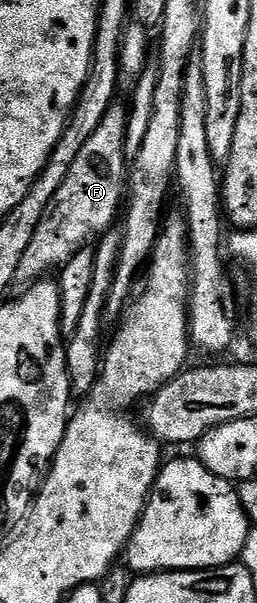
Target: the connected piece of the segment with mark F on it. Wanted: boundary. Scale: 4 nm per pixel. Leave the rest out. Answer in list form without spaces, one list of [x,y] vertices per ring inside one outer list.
[[[114,104],[107,108],[99,128],[95,128],[95,133],[79,151],[75,164],[71,164],[67,180],[63,180],[59,192],[51,196],[51,204],[47,204],[47,212],[43,212],[39,228],[35,228],[35,236],[31,236],[31,244],[27,244],[23,260],[19,260],[18,283],[32,284],[44,279],[45,270],[56,271],[64,266],[71,256],[86,249],[114,225],[113,220],[116,216],[118,219],[127,192],[127,159],[124,152],[127,124],[128,113],[124,105]]]

